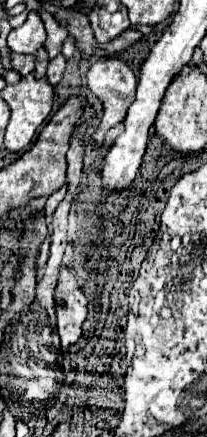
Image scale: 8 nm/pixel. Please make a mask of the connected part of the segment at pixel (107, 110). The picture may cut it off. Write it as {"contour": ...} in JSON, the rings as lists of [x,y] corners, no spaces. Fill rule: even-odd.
{"contour":[[[118,58],[98,60],[86,74],[88,88],[102,100],[104,116],[100,128],[92,136],[94,144],[104,140],[104,134],[124,122],[128,106],[134,102],[134,92],[138,86],[136,74]]]}

